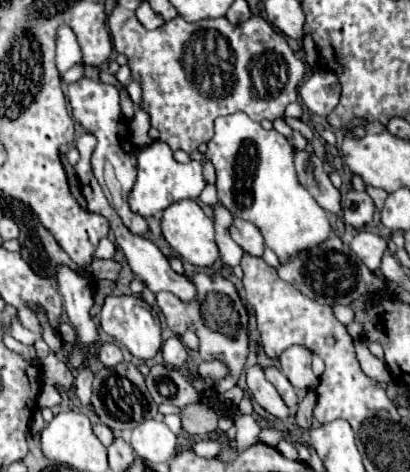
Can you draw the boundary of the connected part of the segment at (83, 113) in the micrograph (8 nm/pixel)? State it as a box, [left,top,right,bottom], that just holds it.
[68,78,148,236]

